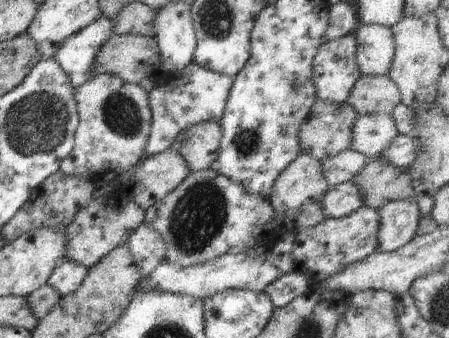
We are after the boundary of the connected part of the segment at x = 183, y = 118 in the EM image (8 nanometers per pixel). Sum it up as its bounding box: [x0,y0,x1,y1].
[146,62,232,157]

